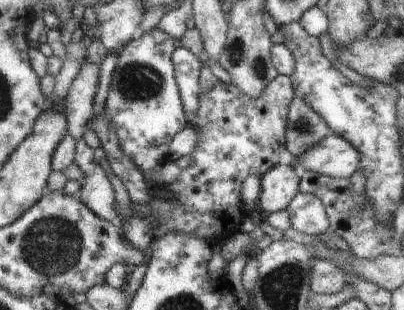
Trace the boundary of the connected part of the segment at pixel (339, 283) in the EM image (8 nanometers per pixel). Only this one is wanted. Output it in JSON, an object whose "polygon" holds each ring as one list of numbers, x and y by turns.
{"polygon":[[318,258,311,261,309,280,314,294,335,294,342,291,347,283,344,272,332,265,332,262]]}

